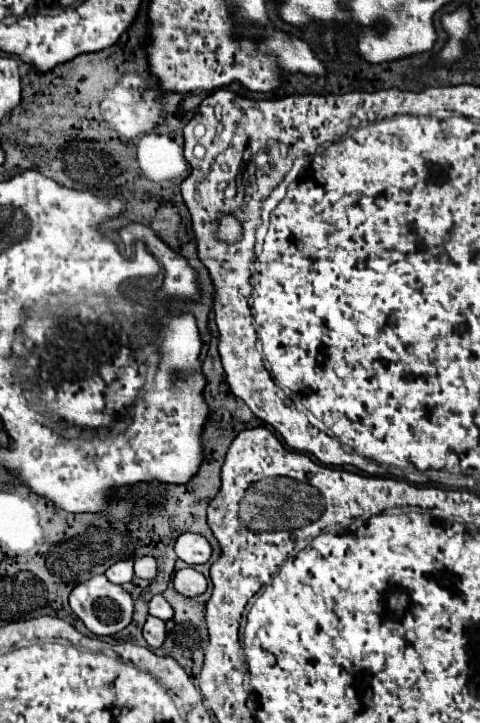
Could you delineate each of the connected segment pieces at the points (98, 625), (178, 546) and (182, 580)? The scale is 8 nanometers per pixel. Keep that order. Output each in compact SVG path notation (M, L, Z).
M93 575L89 581L75 585L69 595L69 605L73 613L85 623L85 627L95 635L115 635L117 631L125 629L131 623L133 615L131 595L123 587L107 581L105 575Z
M181 533L177 543L175 543L175 553L181 561L187 565L197 565L197 563L207 563L211 557L211 545L209 541L199 535L199 533Z
M185 567L173 575L173 587L177 593L181 593L185 597L197 597L197 595L205 593L207 579L193 567Z

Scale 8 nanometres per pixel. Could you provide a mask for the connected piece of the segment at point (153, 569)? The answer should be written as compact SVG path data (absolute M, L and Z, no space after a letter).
M139 557L135 559L135 575L141 577L141 579L147 579L151 581L157 573L157 563L153 557Z

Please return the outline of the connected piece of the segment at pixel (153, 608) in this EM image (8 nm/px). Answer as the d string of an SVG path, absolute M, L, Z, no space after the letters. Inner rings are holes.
M153 595L147 607L149 607L149 613L151 613L151 615L155 615L155 617L159 617L159 619L163 619L163 621L167 621L167 619L173 617L173 609L171 609L171 605L165 601L163 595Z

